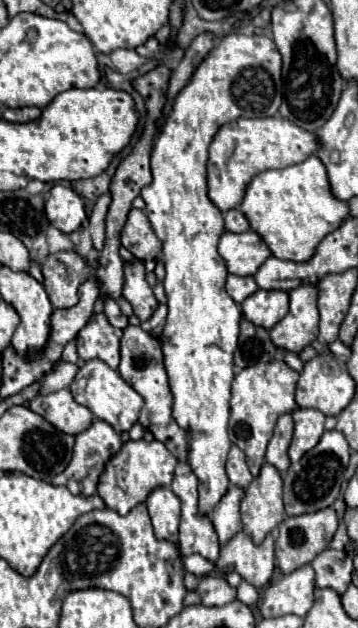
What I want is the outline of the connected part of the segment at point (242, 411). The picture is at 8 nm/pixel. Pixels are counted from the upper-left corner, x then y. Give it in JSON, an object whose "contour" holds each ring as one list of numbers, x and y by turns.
{"contour":[[283,361,257,363,253,367,245,367,235,375,231,387,231,417,229,417,229,439,247,455,247,465,253,477,259,475,261,465,265,462,265,449,269,439,273,437,275,423,279,415,293,413,297,409,295,403,295,385,297,371,289,369]]}

